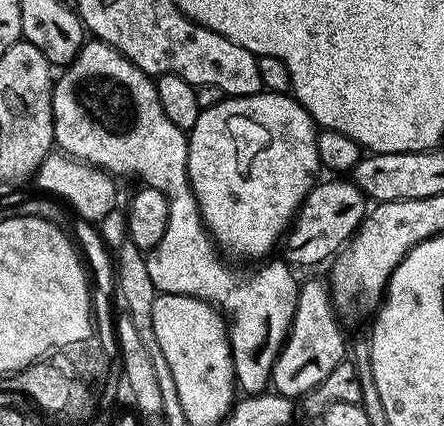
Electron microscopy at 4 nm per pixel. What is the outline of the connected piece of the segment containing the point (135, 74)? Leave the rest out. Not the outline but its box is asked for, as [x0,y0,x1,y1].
[51,40,301,395]

